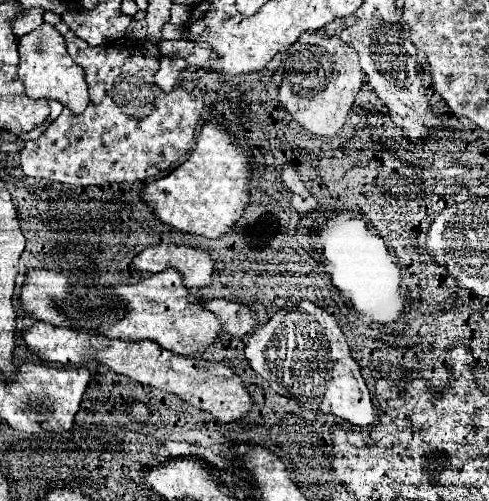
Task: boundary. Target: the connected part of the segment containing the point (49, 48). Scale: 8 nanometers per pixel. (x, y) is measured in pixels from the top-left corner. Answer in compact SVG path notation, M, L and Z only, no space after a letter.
M47 22L29 34L19 38L19 78L25 86L25 94L29 98L55 98L71 108L73 114L79 114L89 104L87 82L83 78L83 68L77 66L67 54L65 38Z

